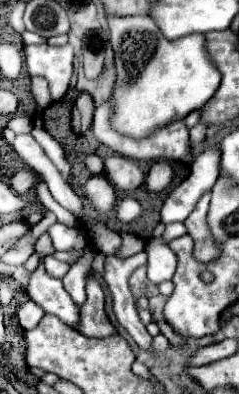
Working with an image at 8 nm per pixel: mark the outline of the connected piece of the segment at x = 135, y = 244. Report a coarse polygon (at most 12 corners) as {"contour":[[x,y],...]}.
{"contour":[[120,233],[122,246],[115,256],[127,258],[145,248],[135,234]]}

